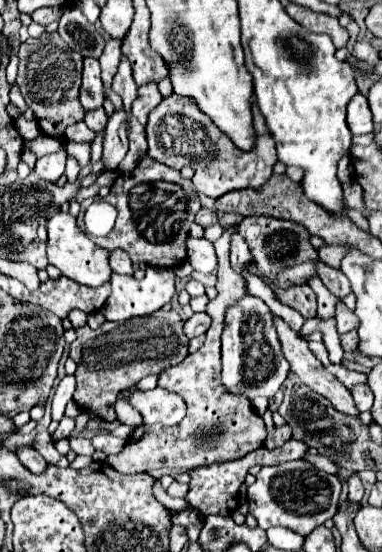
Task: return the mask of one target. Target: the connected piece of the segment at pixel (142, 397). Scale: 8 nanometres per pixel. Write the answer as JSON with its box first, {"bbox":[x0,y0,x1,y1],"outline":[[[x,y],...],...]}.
{"bbox":[129,387,186,425],"outline":[[[156,387],[152,391],[134,392],[130,395],[129,402],[134,409],[140,411],[146,425],[154,425],[154,423],[176,425],[186,415],[182,397],[162,387]]]}

